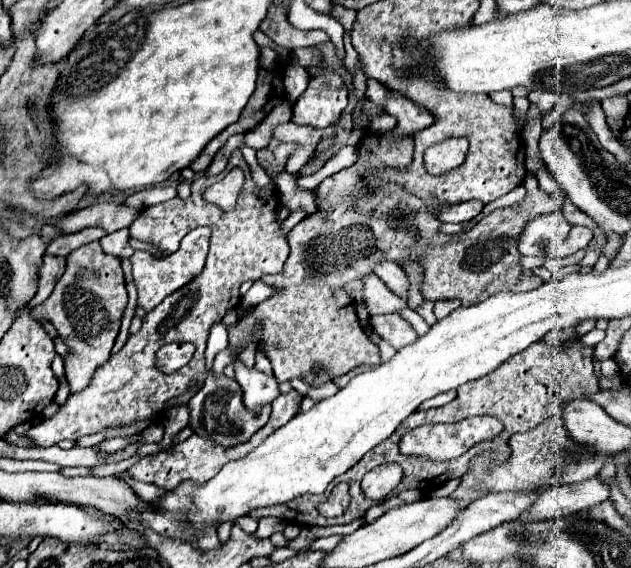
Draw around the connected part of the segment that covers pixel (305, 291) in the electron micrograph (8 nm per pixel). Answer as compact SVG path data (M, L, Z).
M393 128L391 131L384 134L374 134L374 132L365 132L364 138L358 142L358 160L350 166L350 168L344 168L344 170L340 170L338 174L334 174L334 176L330 176L330 178L326 178L320 186L318 186L318 194L316 194L316 202L318 202L318 206L320 206L320 212L316 212L316 214L312 214L312 216L308 216L308 218L304 218L300 224L296 224L290 232L288 232L288 246L290 246L290 256L288 256L288 260L284 262L284 268L278 272L278 274L266 274L262 280L266 282L266 284L270 284L270 286L278 286L280 288L280 292L276 294L276 296L272 296L272 298L268 298L268 300L264 300L262 304L258 304L256 308L254 308L254 312L250 314L250 316L246 316L246 318L242 318L242 320L238 320L238 324L236 326L230 326L228 328L228 334L230 334L230 344L232 346L236 346L236 344L242 344L242 346L246 346L248 344L248 338L250 338L250 334L252 334L252 328L254 328L254 324L256 322L260 322L262 324L262 330L260 330L260 338L264 338L264 342L266 342L266 354L268 354L268 358L272 360L272 368L274 368L274 378L278 380L278 382L288 382L290 378L302 378L304 382L308 382L308 384L314 384L314 386L320 386L320 384L324 384L324 382L328 382L328 378L332 380L332 378L336 378L336 376L342 376L342 374L346 374L346 372L350 372L352 368L356 368L356 366L360 366L360 364L380 364L382 360L380 360L380 352L378 352L378 346L376 344L372 344L370 342L370 338L364 334L364 330L360 328L360 322L358 322L358 318L356 318L356 312L354 312L354 306L352 306L352 298L342 290L342 286L346 284L346 282L350 282L350 280L362 280L362 276L366 276L366 274L370 274L372 272L372 266L378 262L378 260L402 260L402 258L408 258L408 256L414 256L414 258L418 258L420 260L420 264L424 266L424 280L422 280L422 286L420 286L420 290L422 290L422 296L426 298L426 300L448 300L448 298L460 298L462 300L462 304L464 306L470 306L470 304L478 304L478 302L484 302L488 296L494 296L496 292L502 292L502 290L512 290L512 292L528 292L528 290L534 290L534 288L538 288L540 284L542 284L542 280L536 276L536 274L532 274L530 270L524 270L524 268L520 268L520 254L516 252L516 236L520 234L520 228L524 228L524 224L528 222L528 220L532 220L532 216L540 216L540 214L546 214L546 212L554 212L554 210L558 210L564 202L566 202L566 194L564 192L558 192L558 194L546 194L546 192L542 192L540 188L538 188L538 182L536 182L536 176L532 174L532 172L526 172L526 176L524 176L524 180L522 180L522 184L524 184L524 188L526 188L526 196L524 196L524 200L520 202L520 204L516 204L516 206L506 206L506 208L498 208L498 210L494 210L492 214L488 214L488 216L484 216L470 232L464 232L464 234L454 234L454 236L448 236L448 234L440 234L438 232L438 228L440 228L440 220L436 218L436 216L432 216L432 214L428 214L426 212L426 208L424 208L424 204L422 204L422 200L420 198L416 198L416 196L412 196L410 192L404 192L404 188L400 188L398 184L386 184L382 190L384 192L378 192L378 196L376 198L372 198L372 200L368 200L368 202L360 202L358 200L358 196L360 196L360 188L364 188L364 184L362 184L362 174L368 170L368 168L396 168L401 171L405 171L410 166L413 160L413 146L414 141L413 137L404 139L400 142L394 143L390 141L390 135L394 132Z

